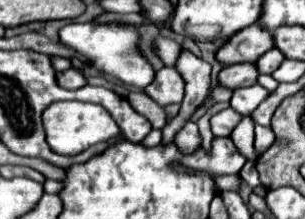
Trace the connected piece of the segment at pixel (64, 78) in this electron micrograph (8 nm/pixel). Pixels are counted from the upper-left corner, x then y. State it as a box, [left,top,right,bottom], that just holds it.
[57,69,87,89]

